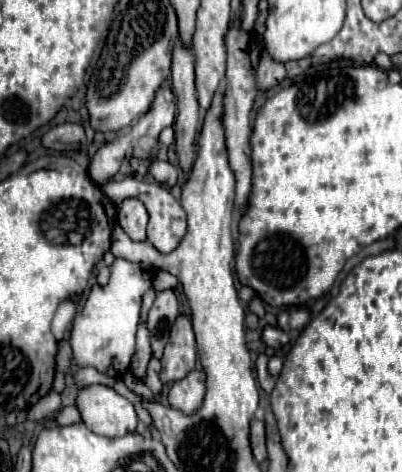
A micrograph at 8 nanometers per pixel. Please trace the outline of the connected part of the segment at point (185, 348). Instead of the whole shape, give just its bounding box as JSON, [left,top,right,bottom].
[160,316,196,384]

